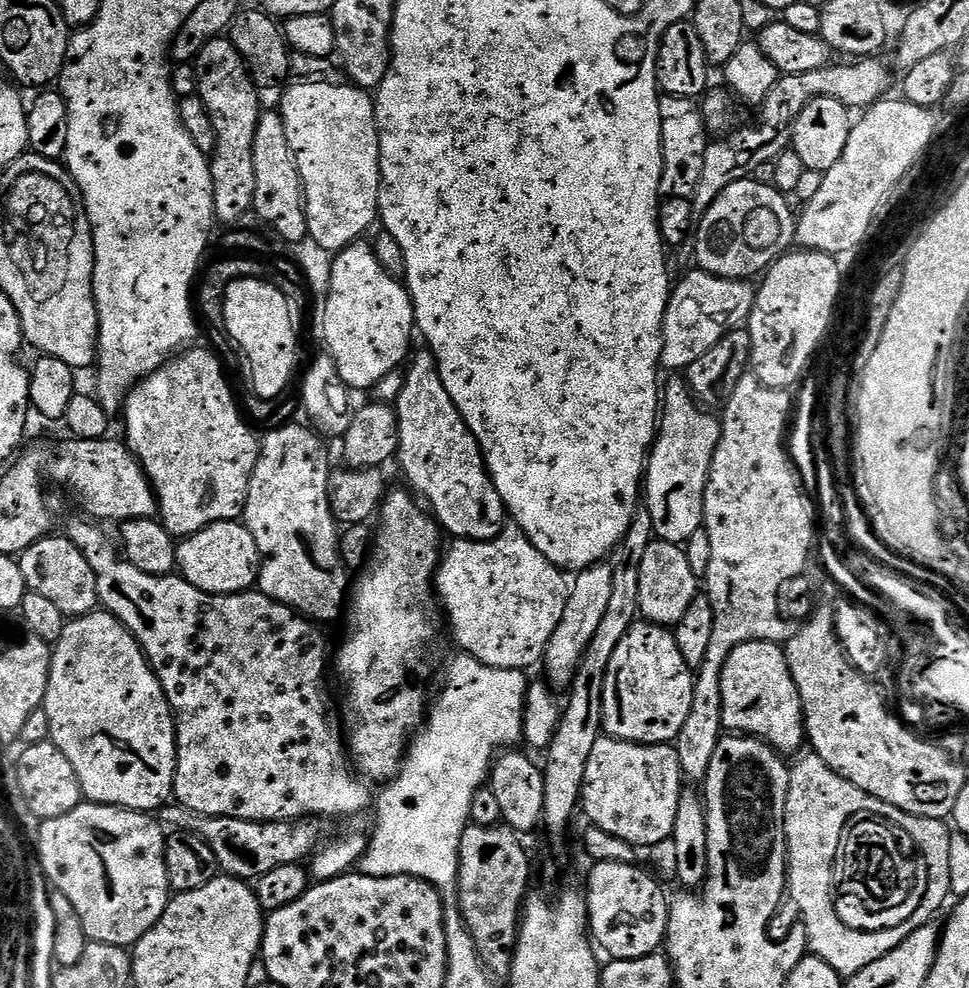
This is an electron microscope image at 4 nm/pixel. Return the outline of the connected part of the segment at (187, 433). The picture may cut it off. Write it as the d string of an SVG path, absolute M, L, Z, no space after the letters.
M196 347L173 355L159 370L140 381L129 392L122 409L123 439L156 491L158 519L173 538L192 536L218 522L239 521L244 515L250 478L260 457L260 440L248 429L249 421L242 415L242 408L236 405L219 358Z

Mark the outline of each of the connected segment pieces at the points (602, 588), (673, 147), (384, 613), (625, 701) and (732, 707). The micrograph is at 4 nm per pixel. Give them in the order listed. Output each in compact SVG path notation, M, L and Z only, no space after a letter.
M601 562L592 568L583 568L580 572L575 573L574 579L571 581L566 610L563 611L562 620L554 630L553 637L550 638L542 661L542 668L548 671L547 683L553 689L571 689L578 666L582 662L590 642L594 642L594 634L597 633L598 626L606 614L613 587L611 563Z
M661 95L660 113L662 114L662 182L661 197L691 198L698 186L698 177L702 175L702 158L710 143L710 131L704 120L704 109L693 97Z
M389 491L380 506L380 529L374 532L374 555L367 567L357 575L361 576L357 578L356 585L353 588L351 585L350 599L346 604L348 633L340 649L334 652L335 671L337 668L344 675L344 684L348 687L348 697L344 700L348 709L344 712L343 724L347 747L354 757L355 767L365 777L379 782L387 782L398 775L406 749L426 719L424 688L420 684L408 684L408 676L423 674L424 655L431 650L436 640L436 631L440 628L439 622L435 620L438 608L434 603L434 577L442 557L442 532L435 519L423 507L416 508L412 501L413 493L403 491Z
M647 622L632 624L630 630L626 630L626 638L618 642L614 658L610 658L610 670L606 670L606 686L602 694L603 731L615 740L629 740L631 744L667 744L675 741L690 715L693 679L693 673L686 662L682 662L676 633L671 627Z
M768 640L746 642L739 644L730 654L730 658L726 658L722 670L722 722L729 733L754 736L781 754L796 751L799 753L799 748L805 747L802 698L798 694L798 686L794 686L794 678L790 674L790 666L781 645L772 644Z

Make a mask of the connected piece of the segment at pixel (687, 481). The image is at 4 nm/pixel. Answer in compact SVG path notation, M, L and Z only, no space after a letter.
M683 379L672 380L666 384L662 392L662 415L658 420L652 451L648 453L642 492L646 497L646 510L652 519L653 533L671 544L683 545L690 538L690 534L694 534L694 530L701 528L704 522L704 491L712 459L720 441L720 420L711 415L715 416L697 403Z

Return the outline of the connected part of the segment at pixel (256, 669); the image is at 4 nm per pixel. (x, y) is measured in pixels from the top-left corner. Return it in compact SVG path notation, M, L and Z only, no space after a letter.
M88 518L83 519L84 520L72 520L69 522L68 529L66 529L68 540L74 542L74 546L78 546L78 550L82 550L82 554L86 554L86 562L90 562L90 570L94 570L94 578L98 582L100 604L103 605L107 611L111 612L113 616L118 617L118 619L136 635L136 641L140 643L140 649L144 651L144 656L148 660L149 666L152 667L153 674L158 678L158 682L166 694L168 705L172 708L172 715L176 717L176 783L174 785L174 796L178 803L182 806L186 806L191 812L197 812L203 816L225 816L226 818L246 818L247 820L298 820L301 818L325 818L324 816L356 816L359 812L366 811L367 808L369 811L374 804L374 792L368 789L369 781L361 778L354 771L353 765L350 763L349 753L346 751L345 741L342 739L341 729L338 727L338 724L338 729L336 729L336 724L332 721L332 700L328 697L327 690L324 689L324 675L327 674L328 668L330 672L330 648L328 652L327 646L324 645L323 634L316 629L319 627L317 627L313 621L301 616L299 612L286 607L284 604L279 604L276 600L271 600L270 597L264 595L264 593L259 590L236 592L233 596L211 596L209 592L198 590L192 583L185 580L184 577L179 574L169 574L167 576L151 576L150 574L146 574L142 570L135 568L132 564L129 564L127 560L118 558L117 545L115 543L112 545L111 542L108 541L108 536L100 529L103 527L101 527L99 523L93 522Z

